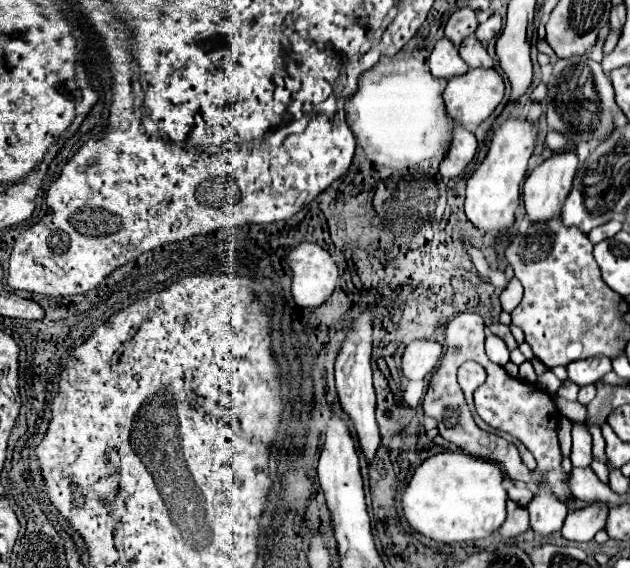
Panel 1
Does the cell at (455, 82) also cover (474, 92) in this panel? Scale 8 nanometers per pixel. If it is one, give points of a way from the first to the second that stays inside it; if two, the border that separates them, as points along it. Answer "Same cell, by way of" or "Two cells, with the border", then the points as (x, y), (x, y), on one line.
Same cell, by way of (464, 88)

